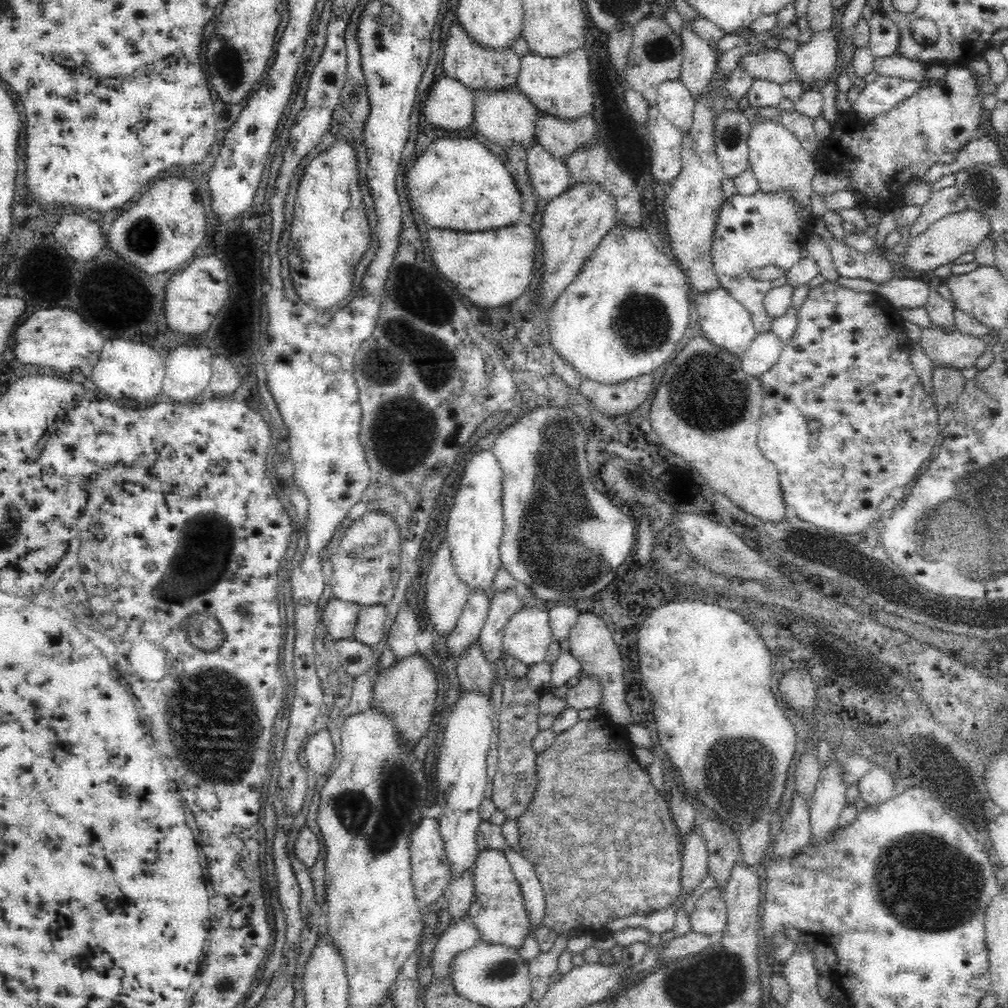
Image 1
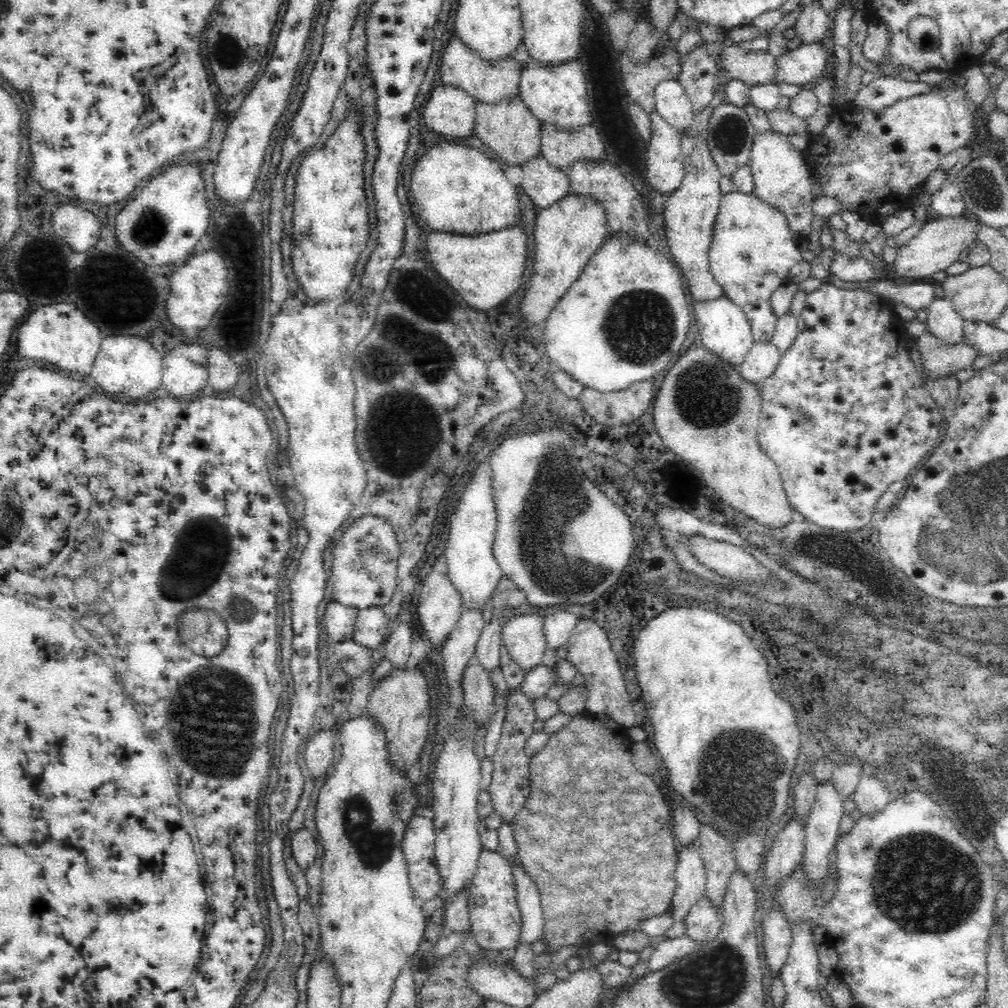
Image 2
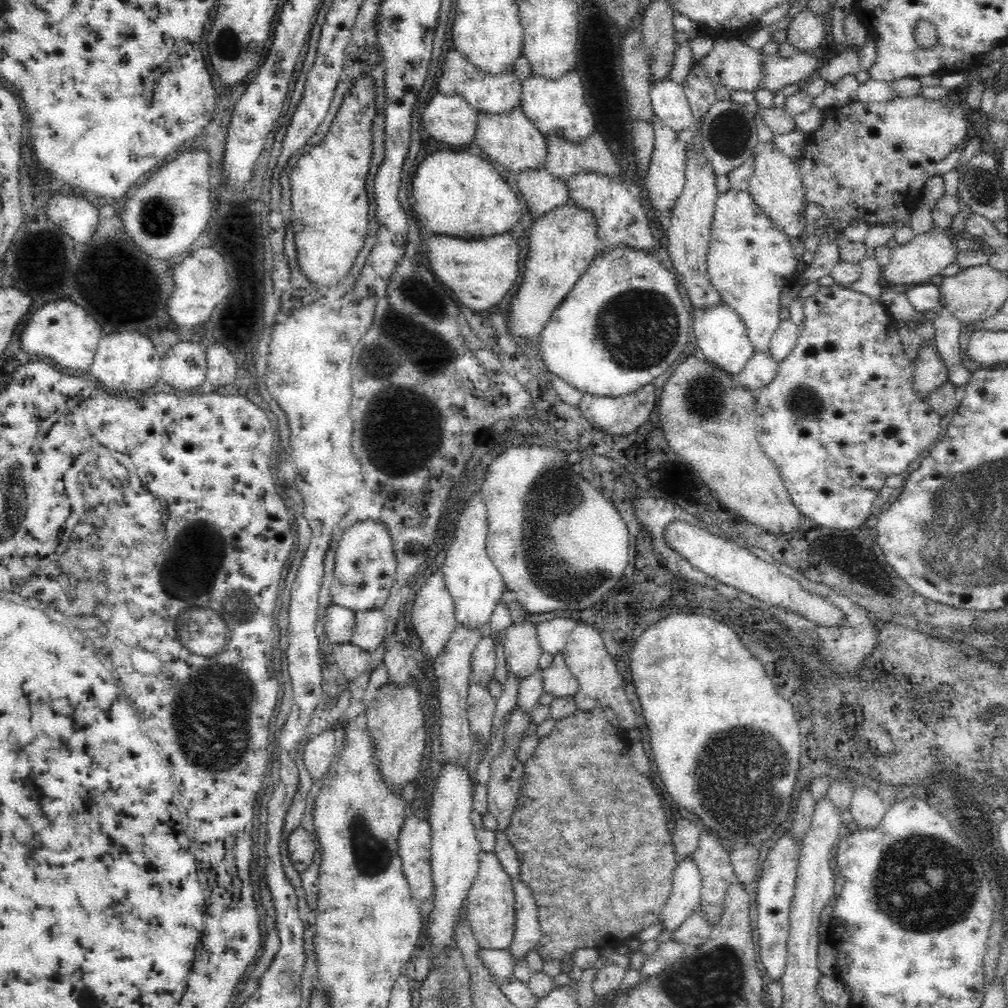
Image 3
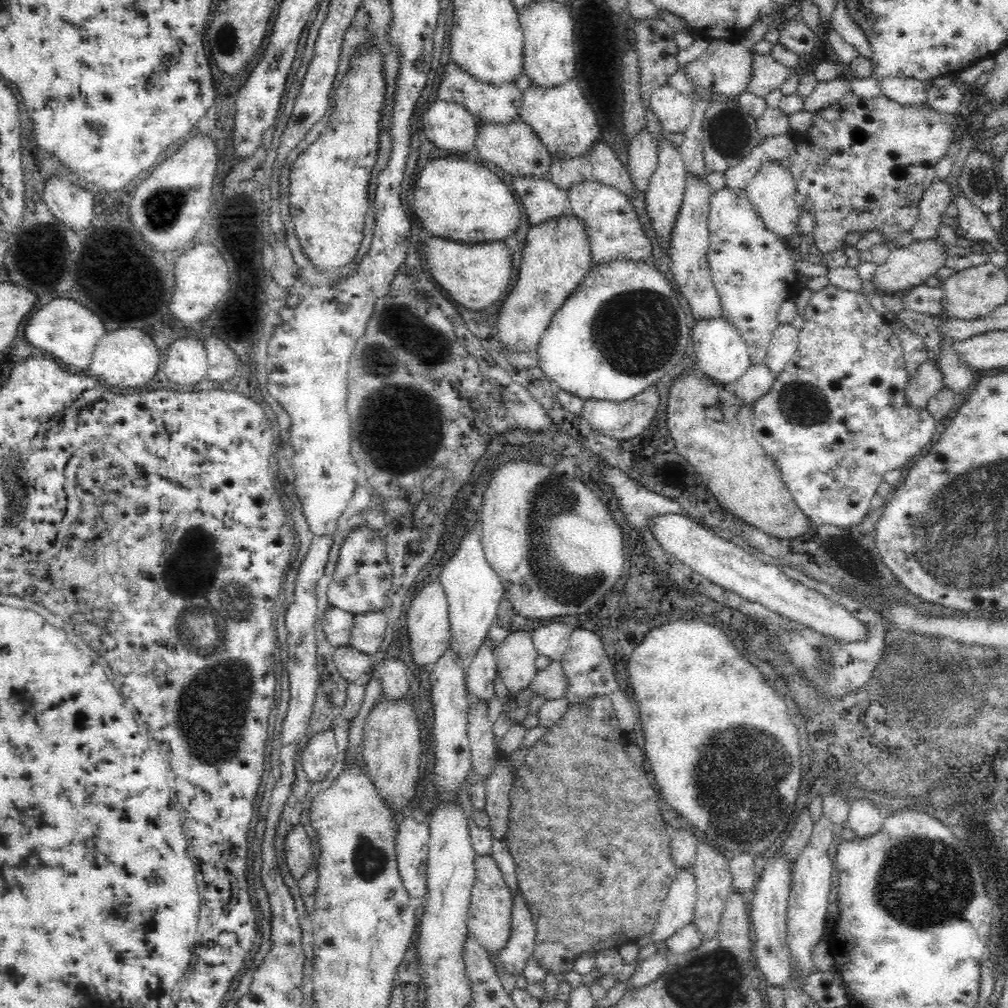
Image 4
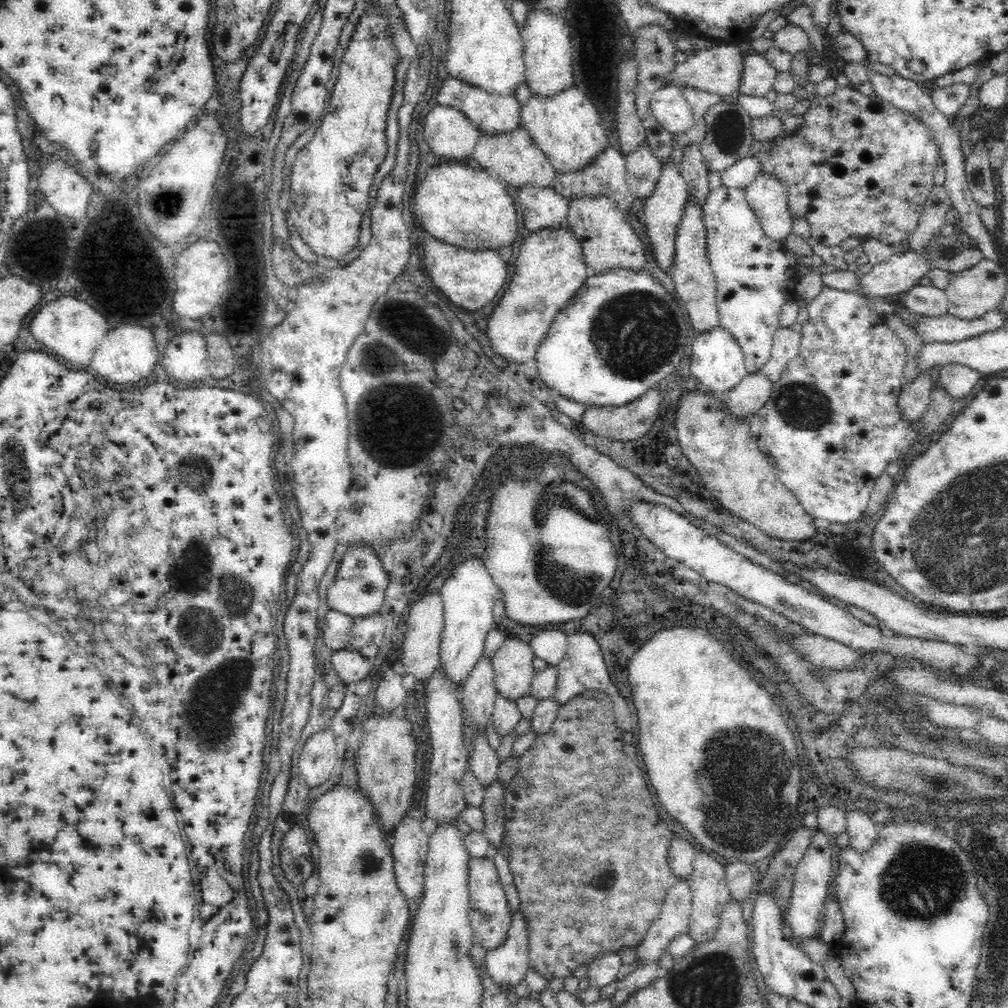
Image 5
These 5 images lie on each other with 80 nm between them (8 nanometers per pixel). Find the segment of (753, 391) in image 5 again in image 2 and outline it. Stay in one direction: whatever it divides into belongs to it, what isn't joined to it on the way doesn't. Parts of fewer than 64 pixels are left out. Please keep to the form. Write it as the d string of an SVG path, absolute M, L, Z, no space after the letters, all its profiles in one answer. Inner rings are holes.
M771 340L754 341L744 362L738 365L740 375L744 379L760 385L770 377L780 358L782 358L782 352L772 344Z

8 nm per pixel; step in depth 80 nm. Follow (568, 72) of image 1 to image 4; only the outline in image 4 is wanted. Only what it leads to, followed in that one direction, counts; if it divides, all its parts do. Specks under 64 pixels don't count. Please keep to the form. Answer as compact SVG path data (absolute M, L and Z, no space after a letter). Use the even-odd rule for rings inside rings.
M576 78L564 80L558 86L540 86L531 83L523 91L523 101L519 108L519 115L541 138L553 158L582 156L588 148L592 148L592 144L596 140L602 139L600 125L596 122L596 115L584 98Z

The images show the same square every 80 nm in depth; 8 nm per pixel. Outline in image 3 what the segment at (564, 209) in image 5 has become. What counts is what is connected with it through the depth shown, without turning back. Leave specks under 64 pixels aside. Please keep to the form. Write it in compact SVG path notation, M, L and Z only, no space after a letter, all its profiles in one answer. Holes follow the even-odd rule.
M546 168L526 169L519 177L518 192L522 192L534 219L570 201L567 182L558 179Z

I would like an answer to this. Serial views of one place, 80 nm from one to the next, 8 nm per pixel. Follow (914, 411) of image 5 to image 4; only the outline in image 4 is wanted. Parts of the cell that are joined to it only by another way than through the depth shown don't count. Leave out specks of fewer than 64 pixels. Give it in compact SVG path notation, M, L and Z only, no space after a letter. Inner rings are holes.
M931 354L916 368L906 386L908 405L918 411L926 409L930 398L936 396L944 386L944 375L936 363L935 355Z

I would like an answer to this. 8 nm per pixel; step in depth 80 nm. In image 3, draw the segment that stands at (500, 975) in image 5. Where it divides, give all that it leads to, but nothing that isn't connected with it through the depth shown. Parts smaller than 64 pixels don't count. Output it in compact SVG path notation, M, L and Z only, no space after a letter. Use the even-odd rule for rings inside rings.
M522 879L513 880L516 911L516 932L512 944L509 946L513 958L527 956L528 952L537 946L542 936L536 899L532 895L532 889Z

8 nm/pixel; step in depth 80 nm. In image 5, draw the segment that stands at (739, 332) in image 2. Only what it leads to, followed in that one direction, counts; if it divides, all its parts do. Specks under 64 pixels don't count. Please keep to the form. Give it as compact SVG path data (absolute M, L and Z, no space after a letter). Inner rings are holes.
M720 324L711 329L710 332L696 333L690 348L690 373L702 386L706 386L708 393L716 396L718 394L726 394L731 389L734 389L736 384L742 381L742 378L749 374L740 345Z

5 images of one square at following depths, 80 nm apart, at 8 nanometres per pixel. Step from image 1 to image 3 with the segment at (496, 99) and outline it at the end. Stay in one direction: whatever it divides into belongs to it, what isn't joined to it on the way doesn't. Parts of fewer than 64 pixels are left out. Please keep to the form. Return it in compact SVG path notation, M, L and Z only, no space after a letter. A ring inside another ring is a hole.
M516 106L508 112L498 112L498 114L490 114L483 110L478 111L473 142L475 148L483 156L495 162L505 173L545 168L546 138L534 126L534 123L528 118L521 106Z

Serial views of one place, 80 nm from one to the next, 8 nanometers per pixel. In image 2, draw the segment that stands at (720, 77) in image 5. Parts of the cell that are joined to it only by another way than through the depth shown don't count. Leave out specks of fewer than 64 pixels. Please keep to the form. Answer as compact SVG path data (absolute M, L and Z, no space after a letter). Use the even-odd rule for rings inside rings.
M738 45L725 48L716 59L717 68L724 67L731 78L739 78L748 86L774 83L777 57L764 50L743 51Z

